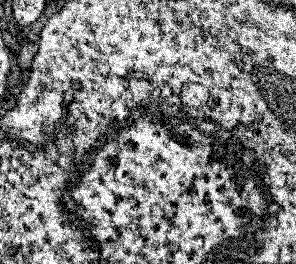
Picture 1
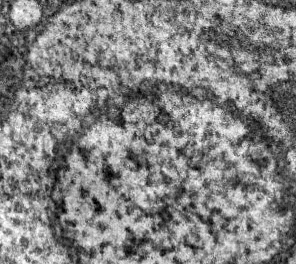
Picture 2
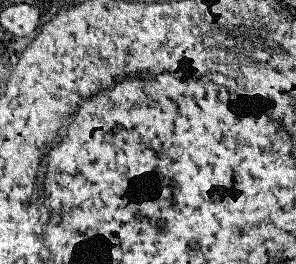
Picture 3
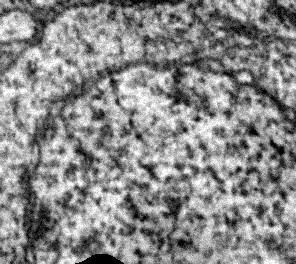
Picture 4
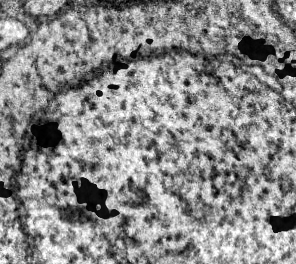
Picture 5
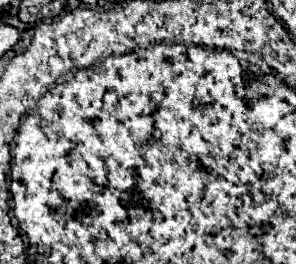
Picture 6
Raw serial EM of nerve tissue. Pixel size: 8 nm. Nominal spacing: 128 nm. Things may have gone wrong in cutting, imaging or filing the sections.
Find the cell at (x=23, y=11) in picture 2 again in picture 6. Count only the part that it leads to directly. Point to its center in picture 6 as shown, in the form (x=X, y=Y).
(x=4, y=37)

